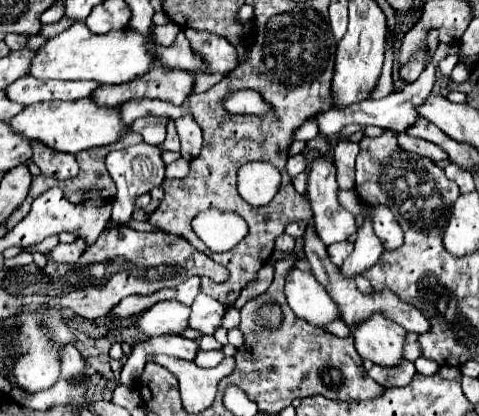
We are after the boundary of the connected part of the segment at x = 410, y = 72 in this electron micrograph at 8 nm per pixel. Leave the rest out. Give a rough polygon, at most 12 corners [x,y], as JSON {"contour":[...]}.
{"contour":[[411,61],[399,69],[405,83],[419,79],[423,61]]}

